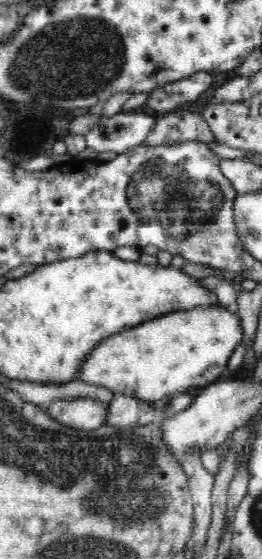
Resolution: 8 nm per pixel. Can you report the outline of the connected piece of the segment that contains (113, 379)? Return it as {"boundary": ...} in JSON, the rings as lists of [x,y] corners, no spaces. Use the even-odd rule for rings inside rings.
{"boundary":[[[204,304],[184,311],[174,311],[141,323],[134,327],[134,331],[124,330],[122,335],[114,334],[110,343],[102,343],[102,347],[98,347],[98,355],[86,363],[86,375],[82,375],[82,381],[107,388],[113,394],[131,395],[148,402],[186,393],[191,387],[206,388],[225,371],[228,357],[241,342],[242,336],[240,316],[235,309]]]}

